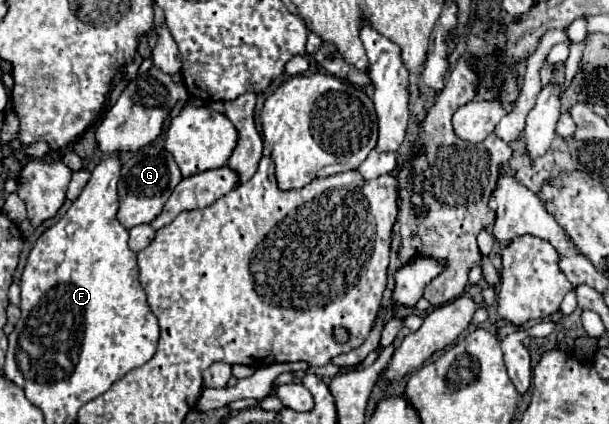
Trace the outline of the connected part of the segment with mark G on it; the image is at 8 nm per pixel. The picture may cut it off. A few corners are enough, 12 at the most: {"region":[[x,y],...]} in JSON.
{"region":[[166,148],[122,164],[120,224],[150,224],[182,180]]}

